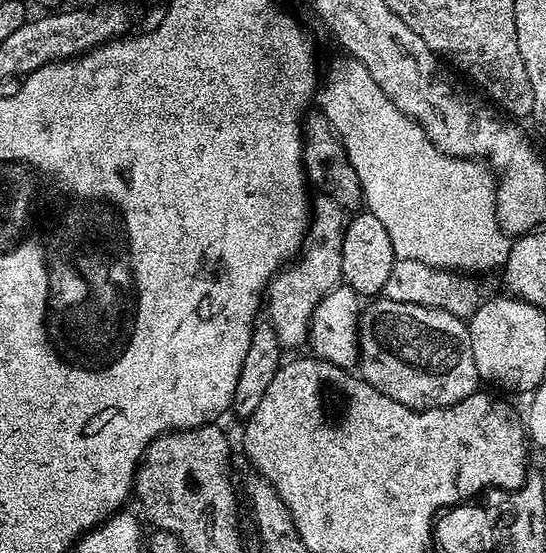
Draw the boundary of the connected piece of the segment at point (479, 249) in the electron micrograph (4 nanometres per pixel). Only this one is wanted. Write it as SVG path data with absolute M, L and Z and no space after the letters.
M347 60L347 63L335 62L331 66L331 71L327 74L327 82L328 86L320 94L318 91L318 109L332 121L336 132L342 138L348 158L362 182L366 209L373 216L377 216L377 220L381 220L381 224L385 224L385 232L389 232L389 240L393 240L393 252L396 259L421 260L421 264L429 264L438 270L450 270L452 272L464 270L467 274L487 274L490 270L496 269L495 271L498 271L504 267L506 258L511 250L512 239L503 233L499 222L495 218L495 187L497 182L493 177L492 171L482 161L451 158L448 154L441 153L425 136L425 132L421 127L412 118L406 118L397 108L397 104L393 104L393 100L389 100L389 96L385 96L385 92L381 92L381 88L377 88L377 80L373 80L373 76L369 76L369 68L365 68L365 64L354 60Z

